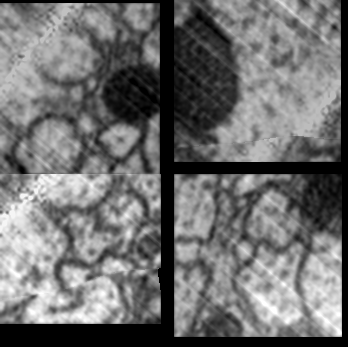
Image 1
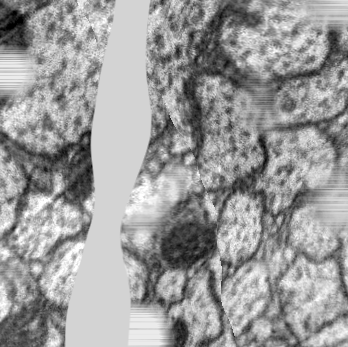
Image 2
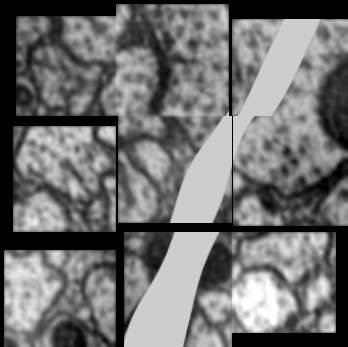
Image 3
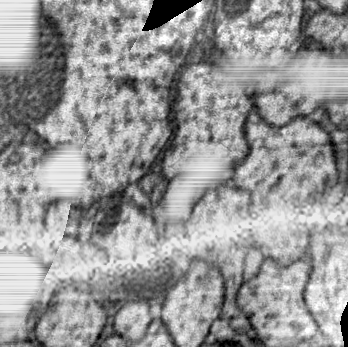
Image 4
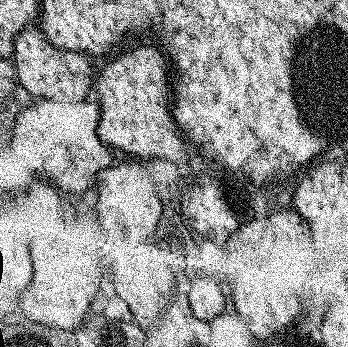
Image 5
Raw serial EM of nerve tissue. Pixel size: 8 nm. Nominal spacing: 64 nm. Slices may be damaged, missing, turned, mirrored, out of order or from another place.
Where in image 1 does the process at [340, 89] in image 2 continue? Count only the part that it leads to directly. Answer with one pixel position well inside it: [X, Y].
[108, 230]

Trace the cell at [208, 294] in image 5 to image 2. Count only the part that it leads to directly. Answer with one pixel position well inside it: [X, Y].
[170, 288]

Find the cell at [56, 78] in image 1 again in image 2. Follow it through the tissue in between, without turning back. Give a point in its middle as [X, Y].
[151, 192]

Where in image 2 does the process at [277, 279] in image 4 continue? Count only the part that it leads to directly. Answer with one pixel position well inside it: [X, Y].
[312, 295]

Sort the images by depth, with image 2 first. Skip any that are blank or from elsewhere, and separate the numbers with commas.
2, 5, 4, 3, 1

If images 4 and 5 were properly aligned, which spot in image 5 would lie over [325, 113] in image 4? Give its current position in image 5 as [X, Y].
[19, 95]

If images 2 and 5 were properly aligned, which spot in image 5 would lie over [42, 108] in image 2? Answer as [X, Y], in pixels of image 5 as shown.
[269, 129]

